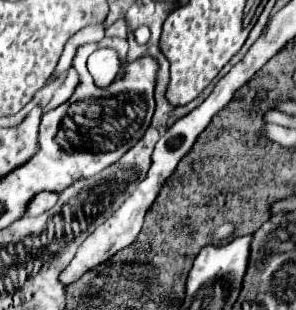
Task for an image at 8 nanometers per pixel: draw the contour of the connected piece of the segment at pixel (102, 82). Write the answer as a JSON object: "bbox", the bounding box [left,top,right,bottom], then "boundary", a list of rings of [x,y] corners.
{"bbox":[88,48,118,88],"boundary":[[[98,48],[90,58],[88,58],[88,70],[96,82],[96,86],[106,88],[112,84],[114,76],[118,74],[118,58],[116,52],[110,48]]]}

